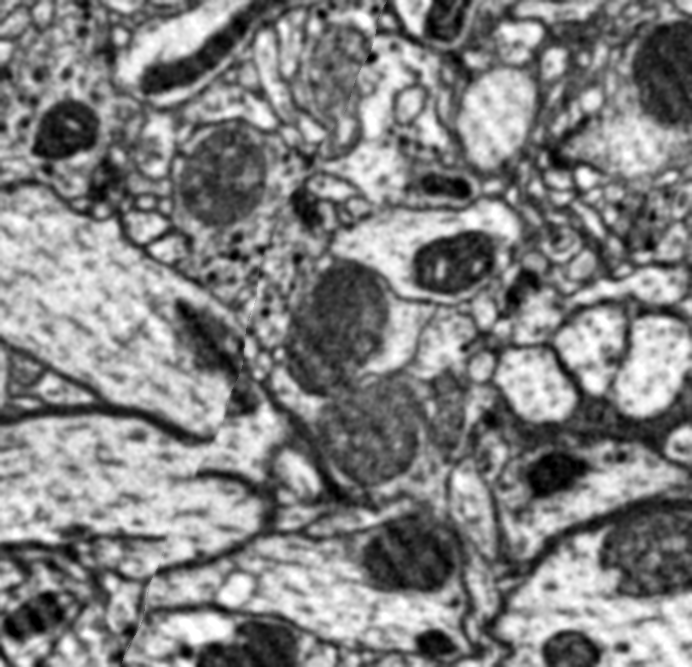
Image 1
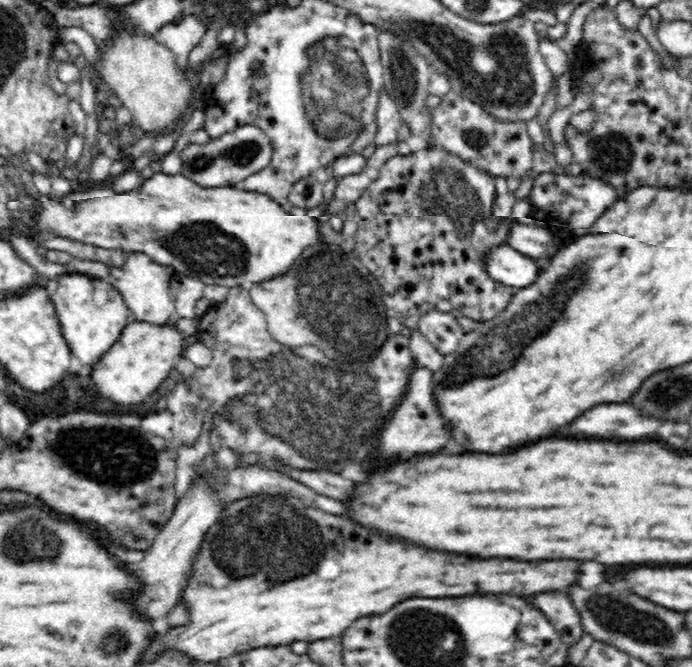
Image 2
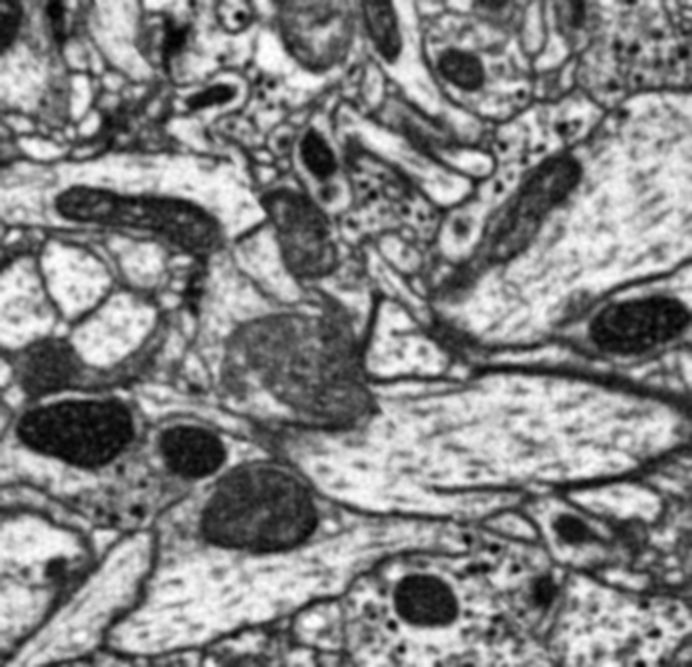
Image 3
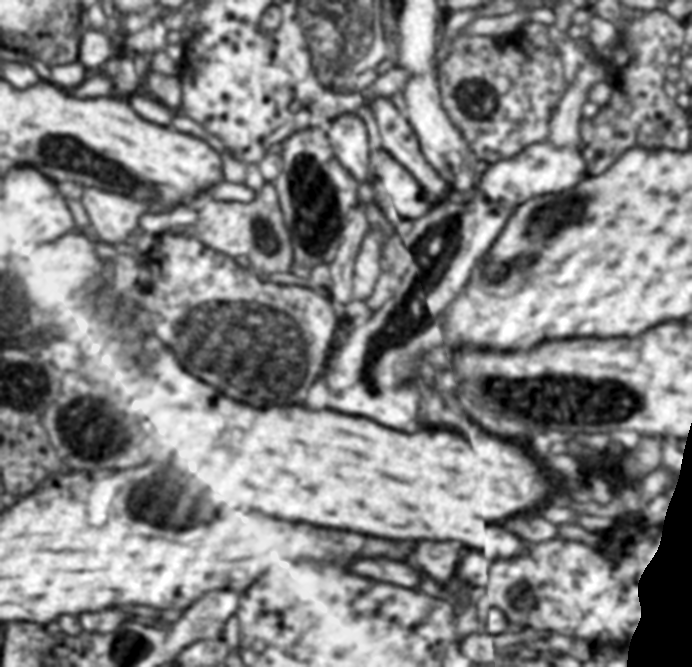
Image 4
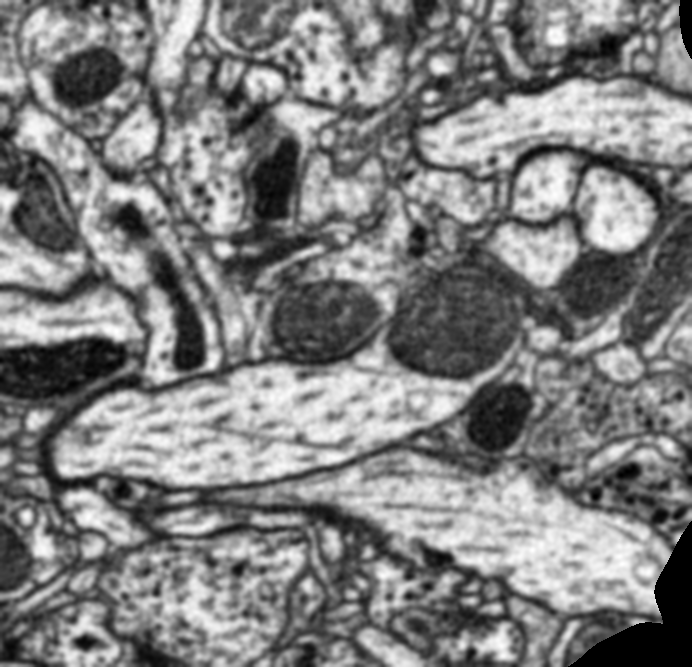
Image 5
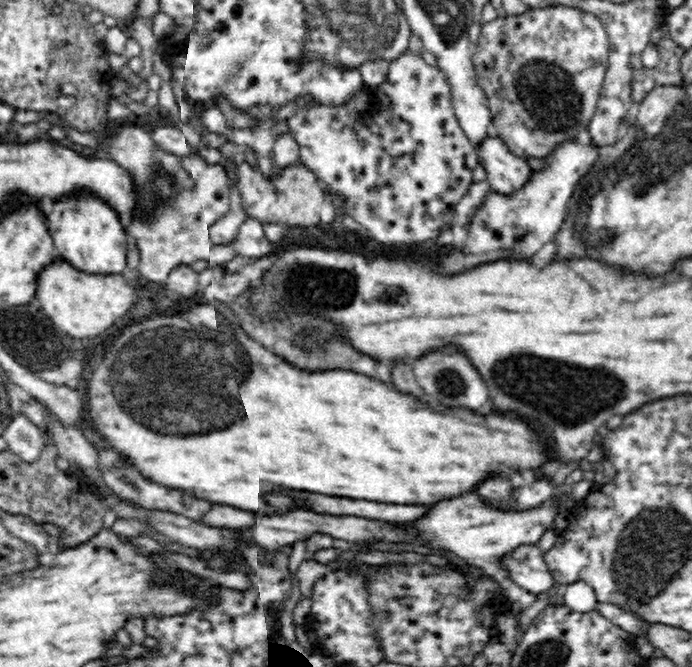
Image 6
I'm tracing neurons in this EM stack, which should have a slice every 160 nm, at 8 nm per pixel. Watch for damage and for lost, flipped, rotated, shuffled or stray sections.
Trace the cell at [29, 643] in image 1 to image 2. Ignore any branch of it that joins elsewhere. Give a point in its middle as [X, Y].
[638, 627]

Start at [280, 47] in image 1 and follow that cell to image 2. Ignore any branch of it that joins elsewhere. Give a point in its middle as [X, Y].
[388, 123]

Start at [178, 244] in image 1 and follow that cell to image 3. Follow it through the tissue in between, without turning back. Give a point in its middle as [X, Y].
[445, 187]

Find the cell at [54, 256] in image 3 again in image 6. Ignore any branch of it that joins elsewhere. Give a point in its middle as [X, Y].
[88, 234]

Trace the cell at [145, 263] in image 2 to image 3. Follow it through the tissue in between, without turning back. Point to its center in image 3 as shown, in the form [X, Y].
[141, 262]

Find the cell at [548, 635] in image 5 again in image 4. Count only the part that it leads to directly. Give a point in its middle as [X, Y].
[24, 644]

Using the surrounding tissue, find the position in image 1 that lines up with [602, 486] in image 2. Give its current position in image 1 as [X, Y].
[97, 458]

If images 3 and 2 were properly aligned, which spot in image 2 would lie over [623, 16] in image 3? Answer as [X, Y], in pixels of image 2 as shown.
[644, 87]

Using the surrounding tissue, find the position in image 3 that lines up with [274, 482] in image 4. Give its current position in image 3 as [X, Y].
[360, 478]

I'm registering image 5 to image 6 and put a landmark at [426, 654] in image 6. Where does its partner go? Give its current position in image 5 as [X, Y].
[217, 631]

